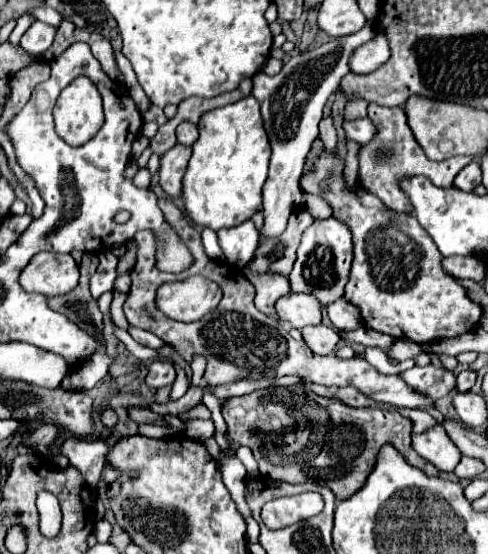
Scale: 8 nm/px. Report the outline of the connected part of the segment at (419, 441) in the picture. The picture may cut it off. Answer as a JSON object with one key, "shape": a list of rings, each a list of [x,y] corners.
{"shape":[[[436,424],[422,434],[412,434],[412,448],[426,460],[430,460],[440,472],[454,472],[462,452],[448,438],[446,430]]]}

